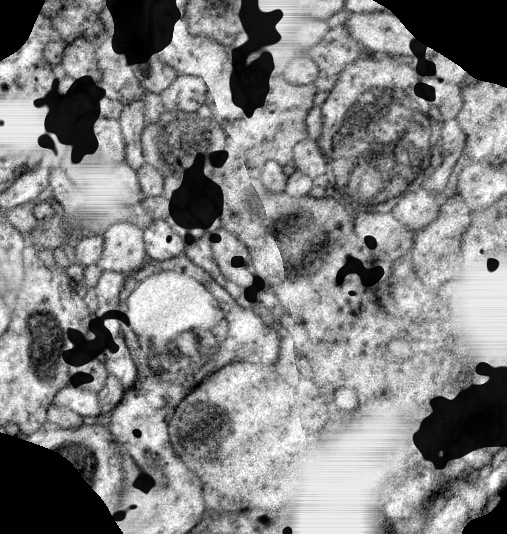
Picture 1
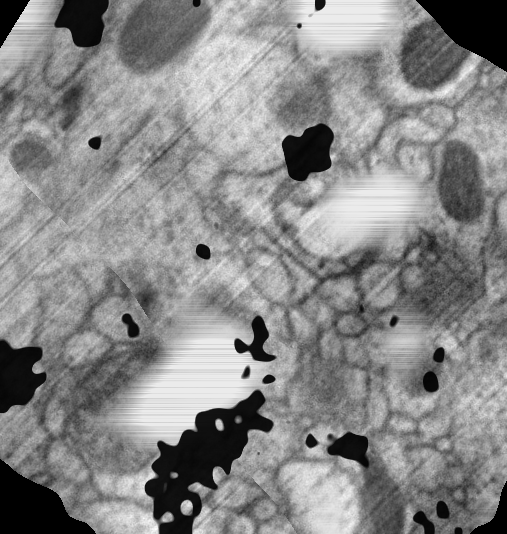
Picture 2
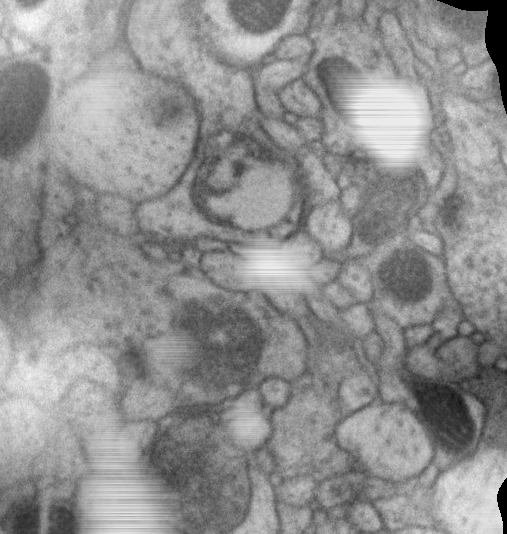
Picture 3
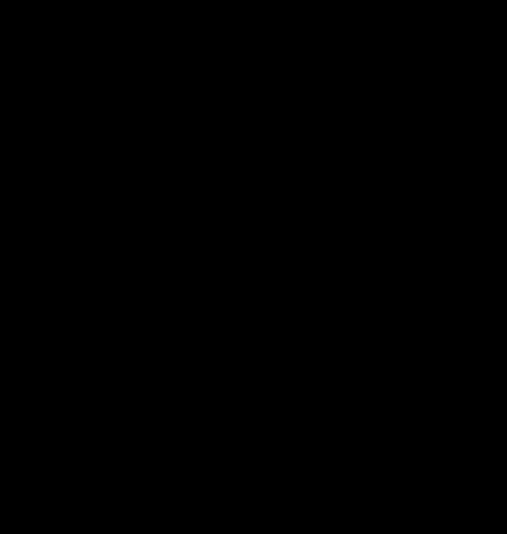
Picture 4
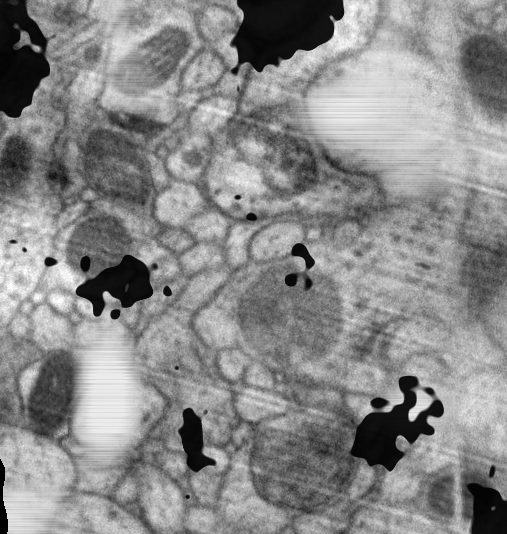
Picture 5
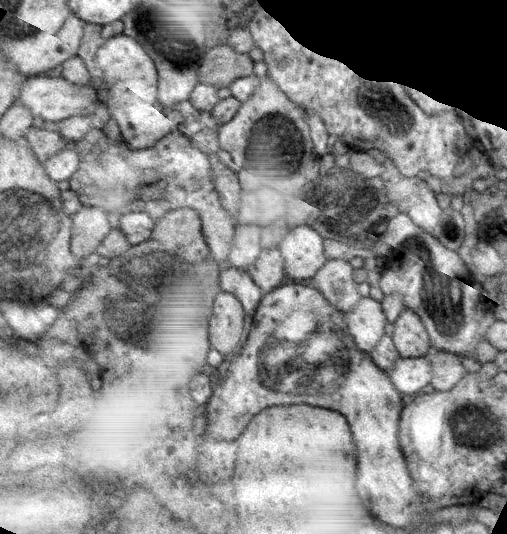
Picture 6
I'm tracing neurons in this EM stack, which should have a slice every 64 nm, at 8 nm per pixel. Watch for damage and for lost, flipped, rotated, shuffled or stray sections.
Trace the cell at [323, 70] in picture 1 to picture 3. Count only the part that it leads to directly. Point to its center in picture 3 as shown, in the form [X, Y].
[293, 522]

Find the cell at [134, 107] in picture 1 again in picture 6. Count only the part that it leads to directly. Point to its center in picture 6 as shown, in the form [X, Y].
[180, 119]

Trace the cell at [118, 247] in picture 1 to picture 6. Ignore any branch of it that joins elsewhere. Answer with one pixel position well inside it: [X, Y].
[300, 249]

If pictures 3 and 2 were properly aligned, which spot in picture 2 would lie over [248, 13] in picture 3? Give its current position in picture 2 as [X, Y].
[415, 63]

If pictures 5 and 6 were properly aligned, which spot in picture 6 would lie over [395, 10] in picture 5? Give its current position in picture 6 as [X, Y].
[374, 533]

